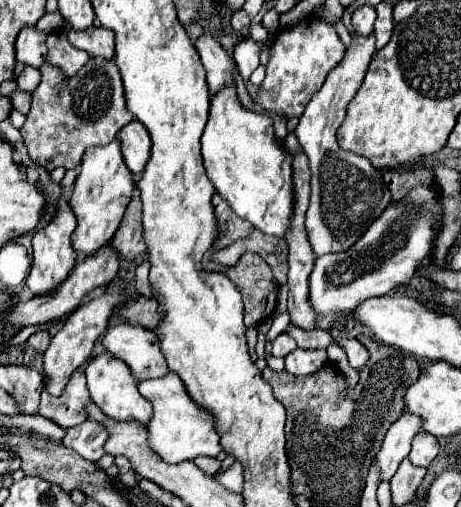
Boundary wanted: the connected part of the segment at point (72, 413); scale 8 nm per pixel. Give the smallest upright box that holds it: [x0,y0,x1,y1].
[40,371,90,429]

